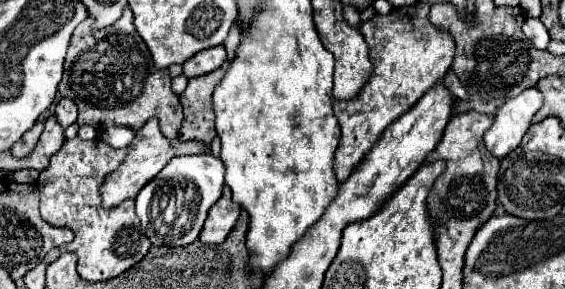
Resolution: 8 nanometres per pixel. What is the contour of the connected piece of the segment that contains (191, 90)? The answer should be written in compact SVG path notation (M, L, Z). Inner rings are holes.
M220 67L212 73L192 77L188 81L186 91L180 95L182 107L184 107L184 121L180 129L180 139L200 139L204 143L210 143L216 135L214 129L214 109L212 109L212 93L216 85L222 81L226 69Z

